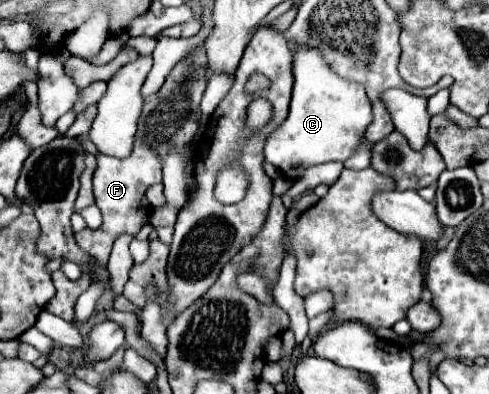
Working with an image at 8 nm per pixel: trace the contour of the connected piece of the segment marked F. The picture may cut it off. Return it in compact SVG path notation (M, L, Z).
M136 135L130 157L116 159L104 153L96 155L96 171L92 183L96 205L102 211L102 225L98 229L84 229L80 233L74 233L74 239L78 247L84 253L88 253L88 257L96 267L106 267L114 239L122 233L138 235L138 231L144 227L146 217L152 211L152 205L148 203L144 193L150 185L162 183L162 163L158 153L154 153L154 149L150 149L150 145L146 145L146 141L142 141L142 137Z

